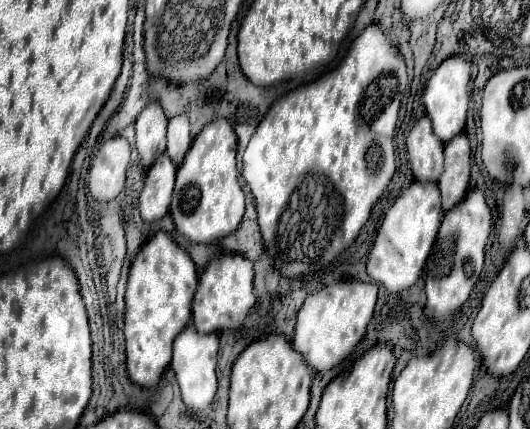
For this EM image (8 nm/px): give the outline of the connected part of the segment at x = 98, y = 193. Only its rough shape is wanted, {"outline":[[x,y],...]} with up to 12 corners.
{"outline":[[104,141],[88,171],[96,201],[124,189],[130,143]]}

